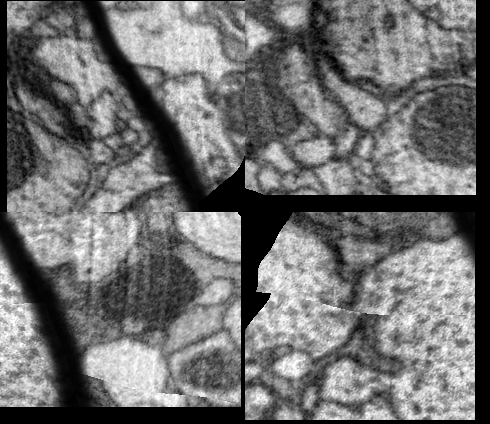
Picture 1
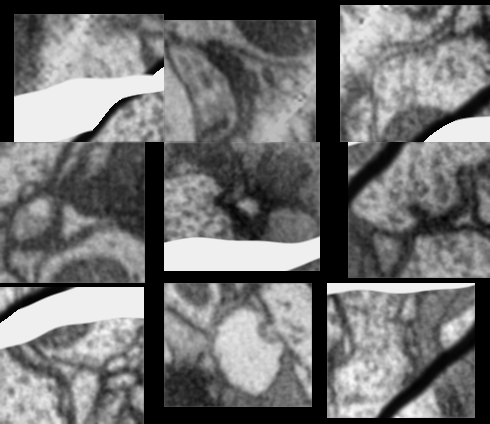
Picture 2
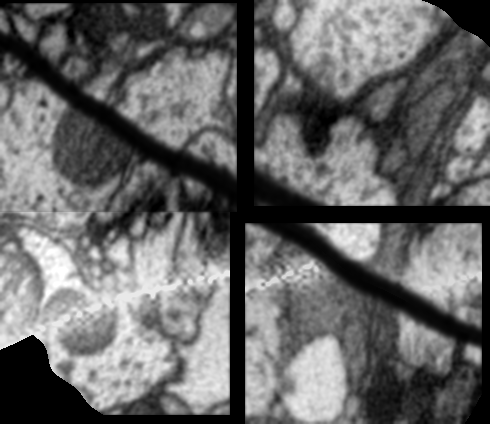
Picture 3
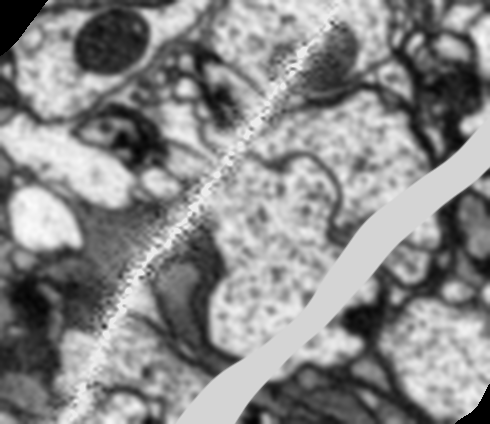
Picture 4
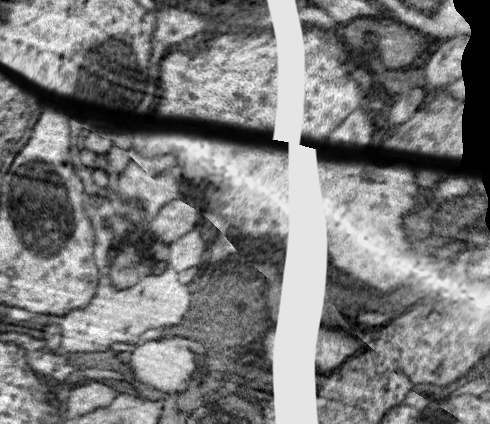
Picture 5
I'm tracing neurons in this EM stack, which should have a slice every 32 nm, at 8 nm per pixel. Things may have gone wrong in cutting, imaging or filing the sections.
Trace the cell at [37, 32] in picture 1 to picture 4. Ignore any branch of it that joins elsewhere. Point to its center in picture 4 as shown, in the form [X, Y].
[184, 166]

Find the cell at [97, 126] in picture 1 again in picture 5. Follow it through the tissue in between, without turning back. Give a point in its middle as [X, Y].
[119, 156]

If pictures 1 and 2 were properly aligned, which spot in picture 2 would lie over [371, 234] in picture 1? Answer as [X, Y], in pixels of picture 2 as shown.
[367, 252]

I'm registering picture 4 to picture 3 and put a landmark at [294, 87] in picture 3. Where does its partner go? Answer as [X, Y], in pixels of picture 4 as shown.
[394, 299]

